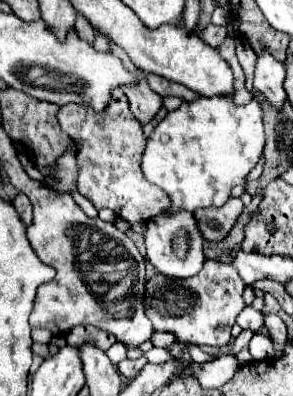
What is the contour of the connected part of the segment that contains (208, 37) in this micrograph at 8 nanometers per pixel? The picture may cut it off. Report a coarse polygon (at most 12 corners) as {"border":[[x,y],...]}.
{"border":[[217,25],[203,29],[203,41],[211,47],[221,47],[227,29]]}

